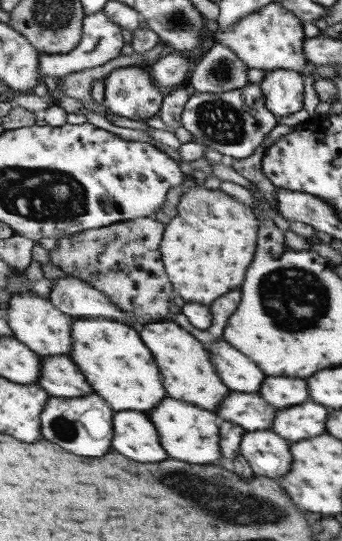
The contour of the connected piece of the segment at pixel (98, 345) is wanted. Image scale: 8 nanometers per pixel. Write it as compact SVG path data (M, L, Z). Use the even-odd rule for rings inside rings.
M74 317L72 327L72 360L83 370L92 389L110 403L116 412L138 411L148 414L170 398L158 360L136 328L104 317Z

